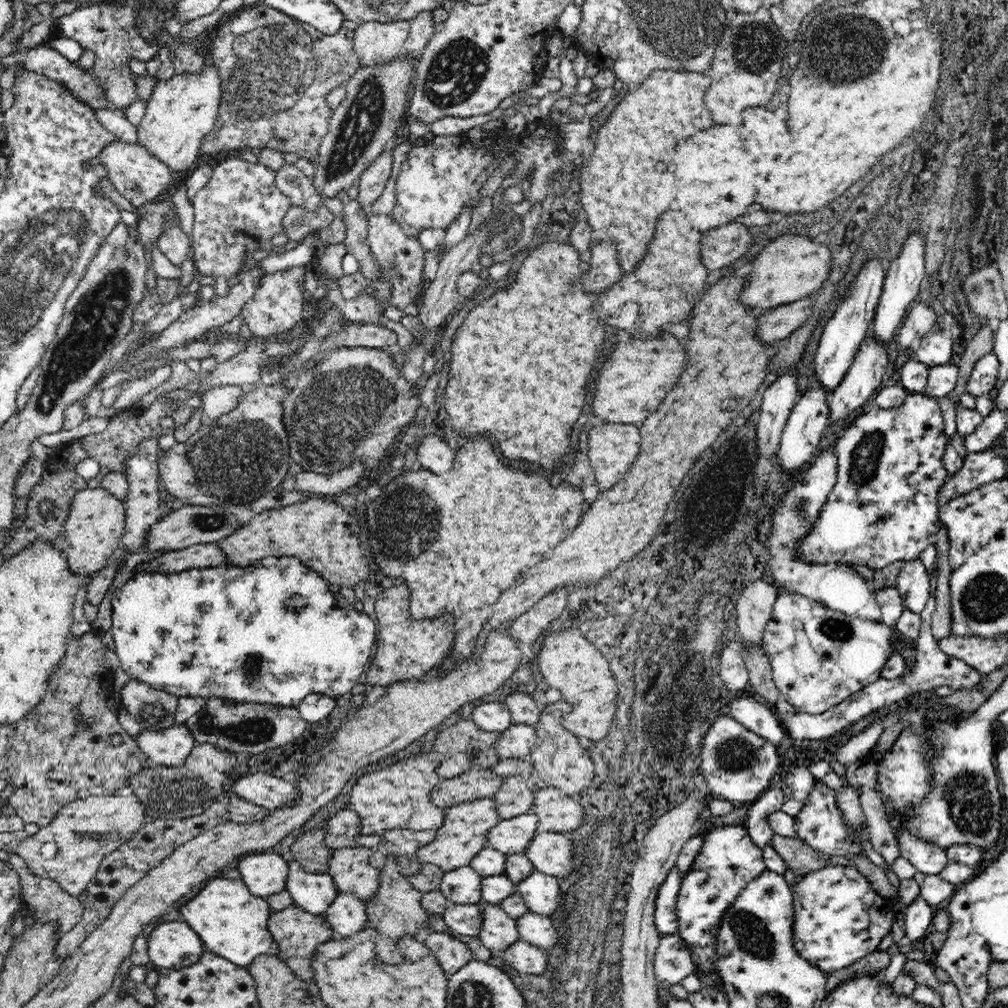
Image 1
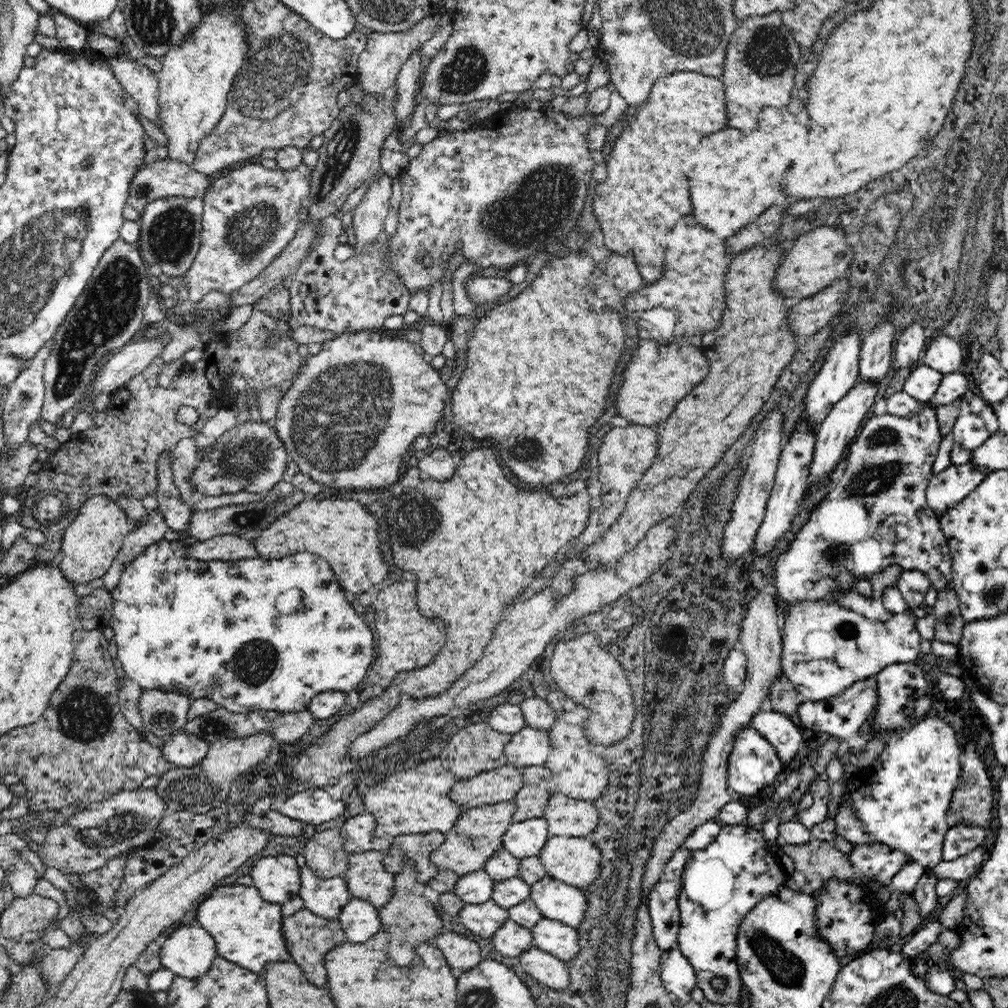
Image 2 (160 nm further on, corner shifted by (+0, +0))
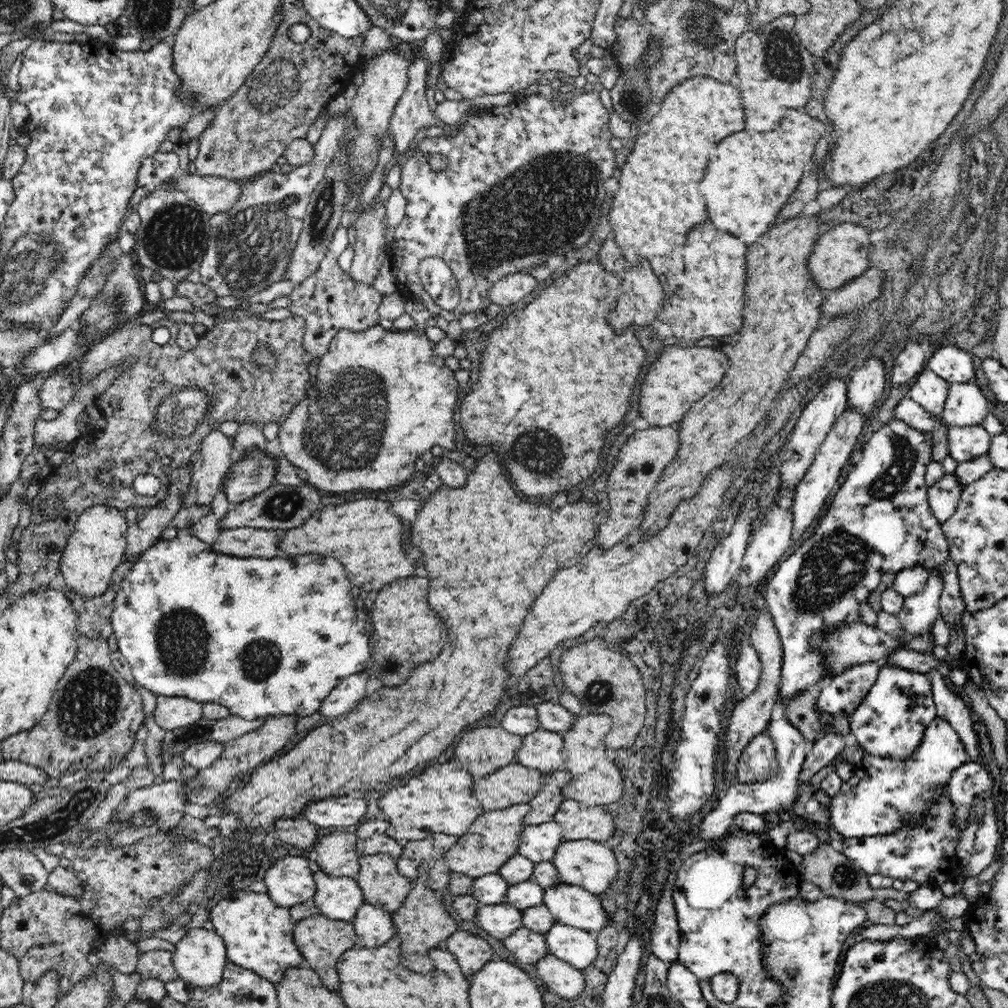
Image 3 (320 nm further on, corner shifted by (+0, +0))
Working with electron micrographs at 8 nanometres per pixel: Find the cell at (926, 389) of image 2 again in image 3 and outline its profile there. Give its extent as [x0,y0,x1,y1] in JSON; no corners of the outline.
[908,366,949,419]

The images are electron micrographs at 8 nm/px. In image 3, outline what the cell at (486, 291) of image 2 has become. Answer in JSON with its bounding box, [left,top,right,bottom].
[487,272,539,307]

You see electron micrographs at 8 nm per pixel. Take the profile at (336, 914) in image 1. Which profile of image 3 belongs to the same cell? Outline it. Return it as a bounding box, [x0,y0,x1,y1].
[351,904,397,948]

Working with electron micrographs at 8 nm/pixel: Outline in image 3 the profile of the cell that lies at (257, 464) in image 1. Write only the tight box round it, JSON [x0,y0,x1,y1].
[220,450,276,505]

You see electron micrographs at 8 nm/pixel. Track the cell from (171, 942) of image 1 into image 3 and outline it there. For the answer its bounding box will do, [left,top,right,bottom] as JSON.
[172,928,229,987]

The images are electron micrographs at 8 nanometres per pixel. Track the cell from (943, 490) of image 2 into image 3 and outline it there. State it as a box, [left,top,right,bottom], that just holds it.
[928,473,963,524]

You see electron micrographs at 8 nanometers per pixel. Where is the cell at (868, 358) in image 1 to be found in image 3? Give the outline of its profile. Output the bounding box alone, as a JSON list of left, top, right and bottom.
[791,408,866,540]

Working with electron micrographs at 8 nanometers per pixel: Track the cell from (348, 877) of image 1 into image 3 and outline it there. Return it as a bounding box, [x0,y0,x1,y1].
[355,853,412,912]

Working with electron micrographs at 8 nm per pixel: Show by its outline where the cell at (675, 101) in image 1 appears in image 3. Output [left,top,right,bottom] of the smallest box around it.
[609,76,746,313]

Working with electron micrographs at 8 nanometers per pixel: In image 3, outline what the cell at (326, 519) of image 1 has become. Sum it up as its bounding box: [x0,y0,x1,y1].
[278,498,416,592]

